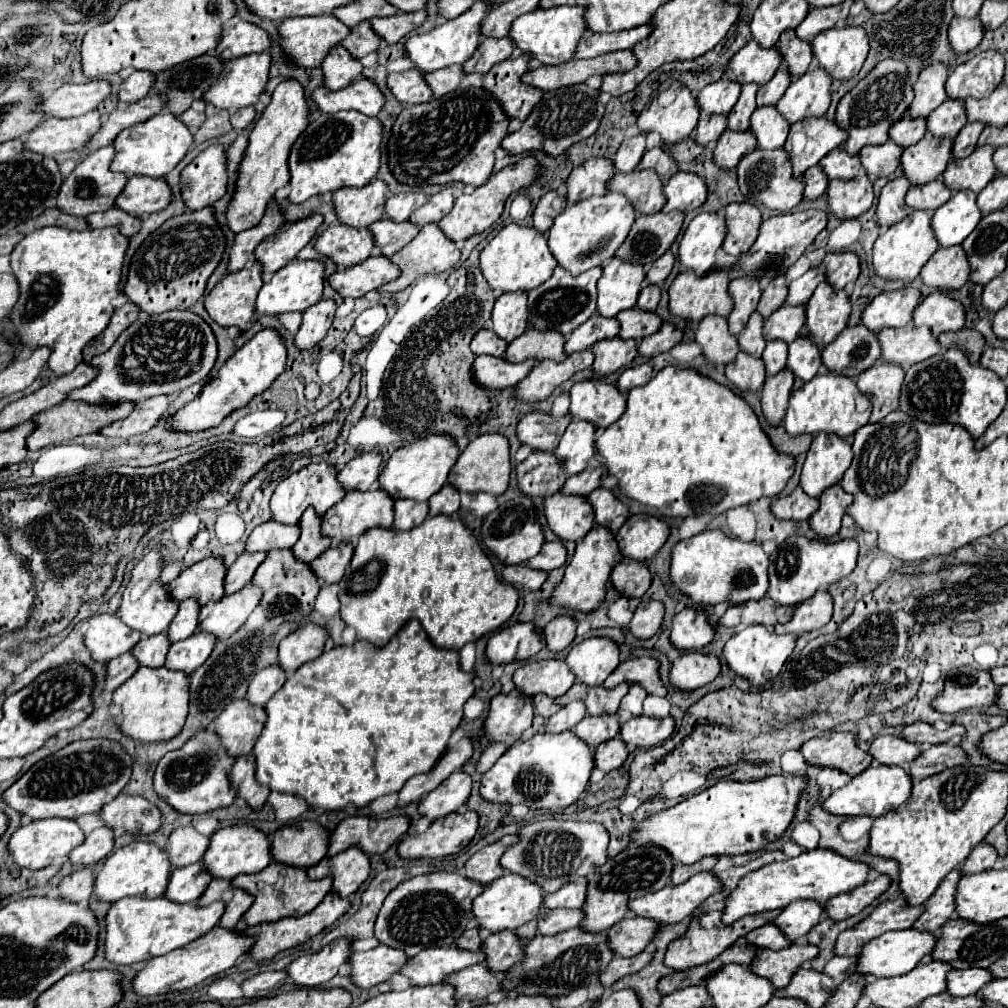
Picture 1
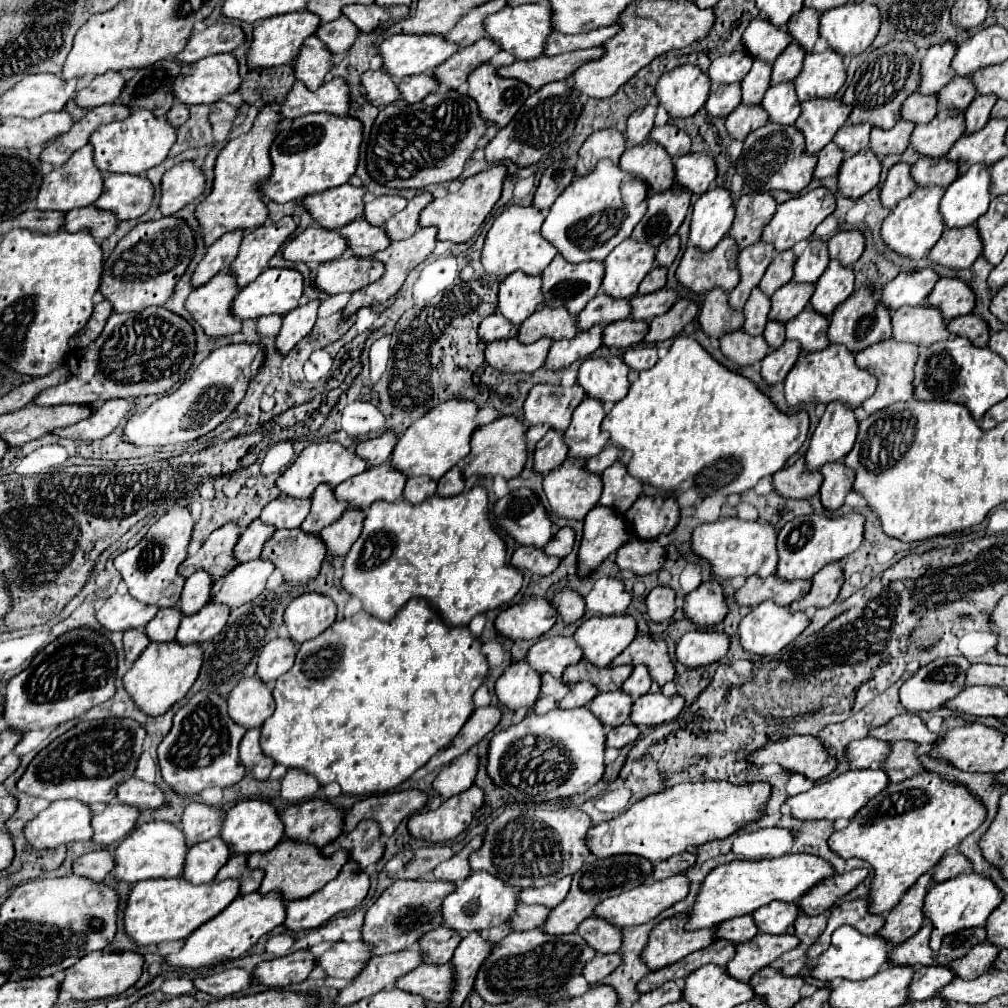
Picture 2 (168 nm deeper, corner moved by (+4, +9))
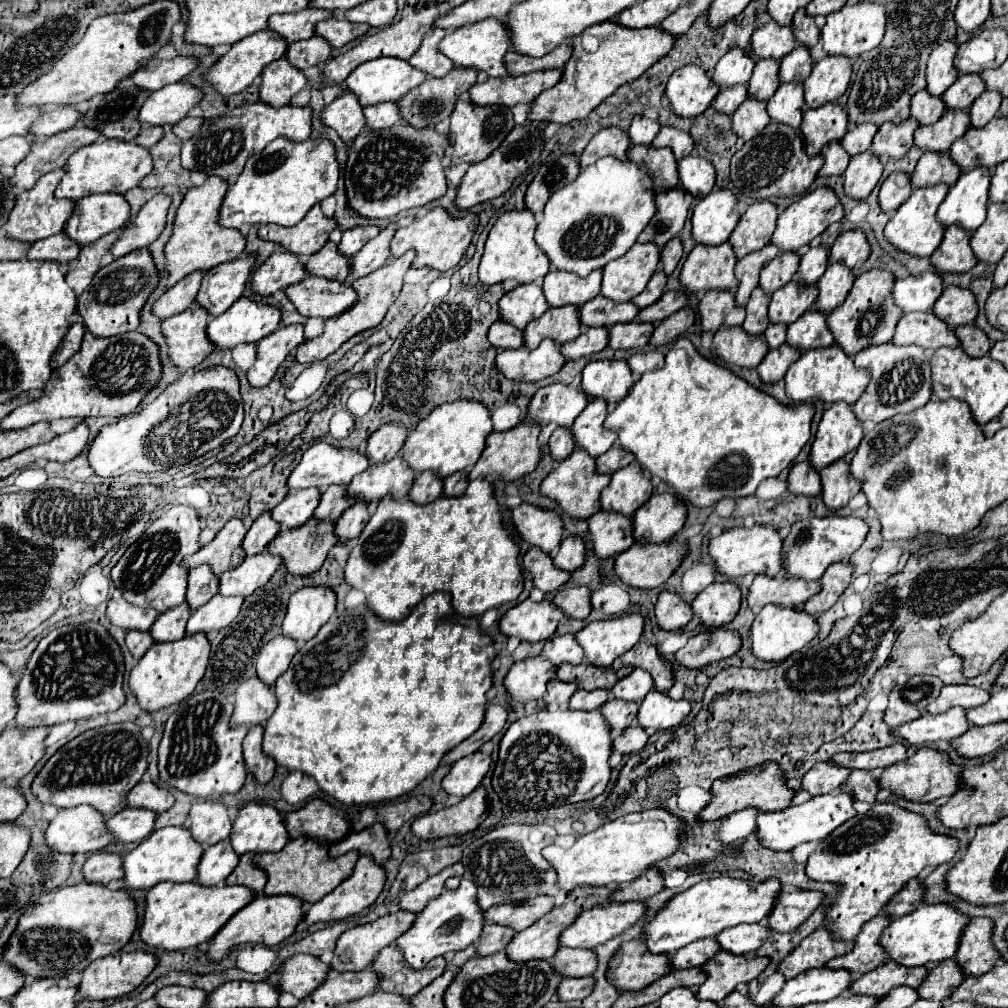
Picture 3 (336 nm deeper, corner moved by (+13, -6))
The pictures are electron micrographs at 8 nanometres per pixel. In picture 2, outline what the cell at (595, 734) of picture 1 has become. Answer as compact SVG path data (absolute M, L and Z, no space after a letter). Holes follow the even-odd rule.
M622 689L610 693L598 693L588 707L606 725L606 729L612 729L628 721L632 709L632 697Z

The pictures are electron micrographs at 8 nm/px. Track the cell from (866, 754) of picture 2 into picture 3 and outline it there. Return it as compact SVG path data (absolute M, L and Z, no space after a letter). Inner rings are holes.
M833 760L819 762L819 764L815 764L815 766L805 774L799 790L809 792L811 796L837 792L839 786L845 784L845 780L849 778L851 772L853 772L853 770L849 770L849 768L845 768L845 766L833 764Z

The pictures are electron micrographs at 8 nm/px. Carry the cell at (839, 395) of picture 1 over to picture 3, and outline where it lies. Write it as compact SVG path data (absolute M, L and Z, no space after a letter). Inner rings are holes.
M837 344L801 354L801 358L793 362L785 374L785 392L793 404L803 404L811 400L821 400L823 404L833 404L837 400L855 404L865 392L867 384L869 384L869 372L857 370L853 366L853 360L845 356L845 352L837 348Z

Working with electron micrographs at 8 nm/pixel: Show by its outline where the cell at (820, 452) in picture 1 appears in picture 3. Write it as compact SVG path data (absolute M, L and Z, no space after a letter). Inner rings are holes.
M833 404L825 410L815 440L809 452L809 464L813 470L821 470L831 466L833 462L841 460L849 452L853 452L863 438L861 422L855 420L853 410L849 404Z

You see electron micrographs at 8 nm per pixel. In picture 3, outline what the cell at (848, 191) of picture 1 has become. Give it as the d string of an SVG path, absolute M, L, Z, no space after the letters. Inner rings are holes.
M869 150L861 156L853 156L843 178L845 178L845 196L853 200L865 200L877 186L883 172L883 164Z

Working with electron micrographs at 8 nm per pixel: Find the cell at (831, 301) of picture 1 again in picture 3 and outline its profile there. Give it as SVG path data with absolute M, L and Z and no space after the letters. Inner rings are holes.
M829 264L827 272L817 282L819 296L815 300L815 308L823 314L829 314L835 308L839 308L839 304L845 302L853 282L855 276L849 268L845 268L843 264Z

